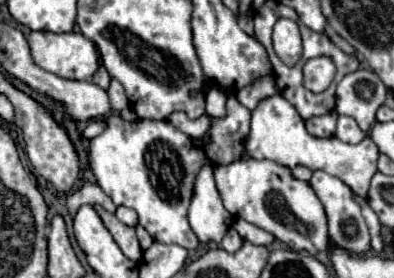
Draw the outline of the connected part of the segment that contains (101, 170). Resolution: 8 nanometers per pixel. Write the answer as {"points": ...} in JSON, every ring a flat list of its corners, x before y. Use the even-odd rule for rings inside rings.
{"points":[[228,95,226,115,212,117,210,129,200,139,188,137,170,121,124,121,118,115,106,117,108,129,90,139,90,169,96,183,116,205,126,205,138,213,138,223,154,241,196,249,198,237,188,225,188,205,192,201,196,175,204,165,228,165,246,153,244,143,250,129,250,115,234,95]]}

